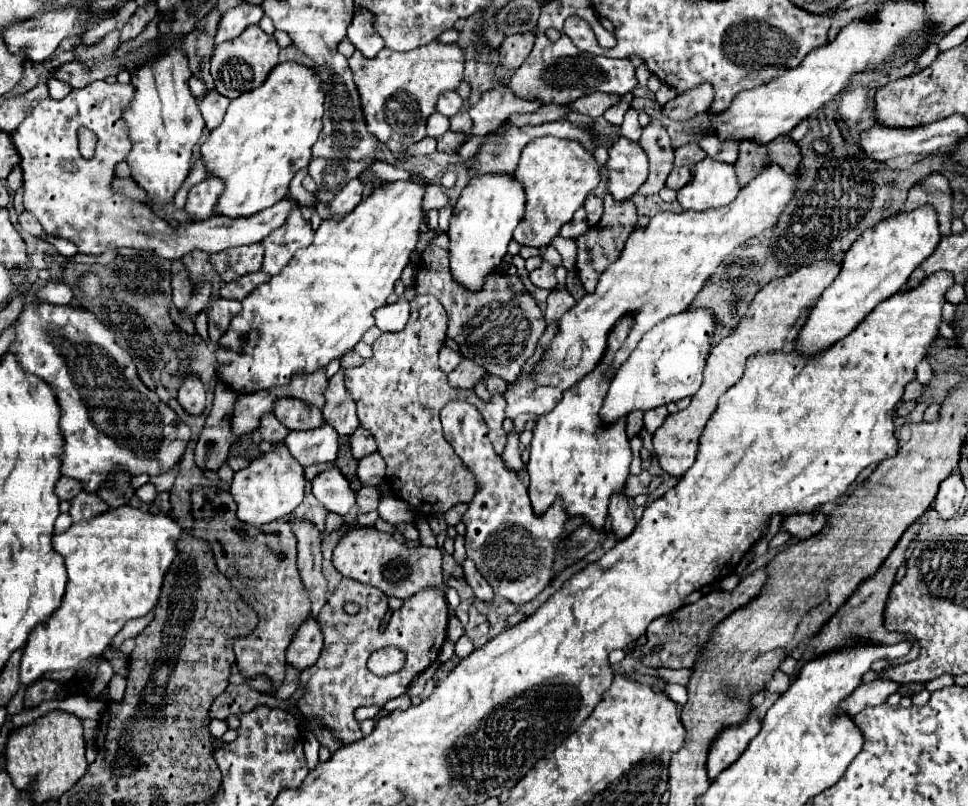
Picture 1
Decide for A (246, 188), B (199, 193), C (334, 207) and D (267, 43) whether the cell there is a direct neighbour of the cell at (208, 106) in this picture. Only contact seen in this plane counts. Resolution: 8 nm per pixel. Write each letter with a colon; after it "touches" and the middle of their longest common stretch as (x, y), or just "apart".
A: touches (222, 119)
B: apart
C: apart
D: touches (223, 95)

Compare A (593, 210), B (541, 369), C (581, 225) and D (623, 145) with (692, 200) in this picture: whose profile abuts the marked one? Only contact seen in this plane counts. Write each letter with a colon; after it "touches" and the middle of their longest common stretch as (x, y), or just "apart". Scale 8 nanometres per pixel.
A: apart
B: touches (713, 208)
C: apart
D: apart

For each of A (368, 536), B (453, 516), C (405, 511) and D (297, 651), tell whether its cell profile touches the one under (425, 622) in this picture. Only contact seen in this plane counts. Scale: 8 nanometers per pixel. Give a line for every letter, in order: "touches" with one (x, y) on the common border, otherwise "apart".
A: touches (367, 584)
B: apart
C: apart
D: touches (321, 648)

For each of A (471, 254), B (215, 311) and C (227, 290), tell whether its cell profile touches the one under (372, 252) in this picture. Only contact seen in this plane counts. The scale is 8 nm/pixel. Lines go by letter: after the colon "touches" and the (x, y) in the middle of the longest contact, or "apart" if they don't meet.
A: apart
B: touches (230, 321)
C: touches (255, 288)

